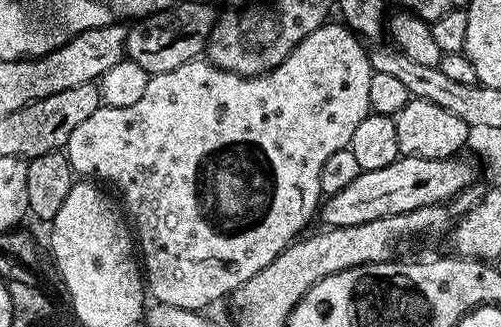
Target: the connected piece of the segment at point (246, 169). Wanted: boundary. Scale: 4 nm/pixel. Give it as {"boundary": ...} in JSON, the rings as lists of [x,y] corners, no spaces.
{"boundary":[[[326,21],[324,26],[320,26],[315,32],[311,32],[311,36],[303,39],[297,47],[291,52],[291,56],[287,56],[287,60],[283,60],[283,64],[279,64],[271,72],[260,74],[254,78],[244,78],[238,74],[232,74],[226,70],[221,70],[208,60],[198,60],[196,62],[188,62],[187,64],[179,64],[179,68],[171,68],[171,72],[163,72],[162,74],[154,74],[150,77],[143,97],[137,103],[129,105],[127,108],[111,108],[107,105],[101,105],[95,112],[91,112],[91,116],[87,116],[87,120],[83,120],[83,124],[78,124],[75,132],[71,132],[71,136],[67,140],[67,144],[63,147],[63,153],[72,168],[74,175],[80,176],[85,180],[96,180],[98,183],[105,184],[109,181],[115,189],[121,193],[120,201],[123,203],[124,213],[127,215],[128,221],[131,223],[132,229],[135,231],[135,242],[139,247],[139,262],[143,267],[143,282],[147,287],[148,293],[151,295],[152,301],[162,302],[163,304],[175,304],[175,308],[187,308],[188,310],[204,311],[205,306],[209,306],[212,302],[217,302],[221,297],[232,295],[233,291],[238,290],[244,282],[251,280],[251,276],[255,276],[255,272],[259,272],[263,268],[267,268],[267,264],[271,264],[271,260],[275,260],[275,256],[279,256],[285,249],[297,241],[299,235],[306,229],[305,225],[313,218],[313,213],[318,213],[319,207],[323,202],[321,185],[319,184],[319,172],[323,172],[323,164],[329,159],[333,153],[340,150],[349,149],[349,141],[351,136],[355,136],[355,128],[359,128],[359,123],[365,119],[369,113],[369,101],[371,100],[371,76],[374,70],[369,63],[369,50],[363,45],[362,39],[354,34],[348,26],[340,21]]]}

